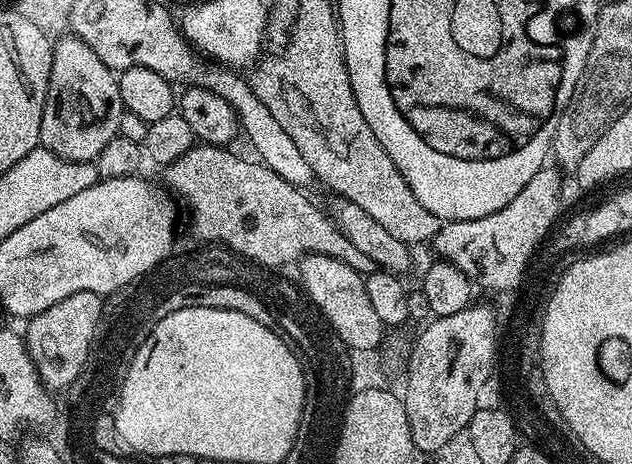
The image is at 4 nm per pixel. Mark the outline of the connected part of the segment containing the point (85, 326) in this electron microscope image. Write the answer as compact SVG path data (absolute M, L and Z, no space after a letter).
M80 292L71 294L71 298L63 298L63 302L55 302L55 306L43 310L28 321L29 329L24 329L23 332L25 345L31 354L31 359L37 360L41 374L49 384L65 384L73 379L73 376L76 376L77 369L81 367L81 361L85 357L85 348L89 343L90 332L93 332L93 324L96 323L97 309L97 299L90 296L88 292Z

